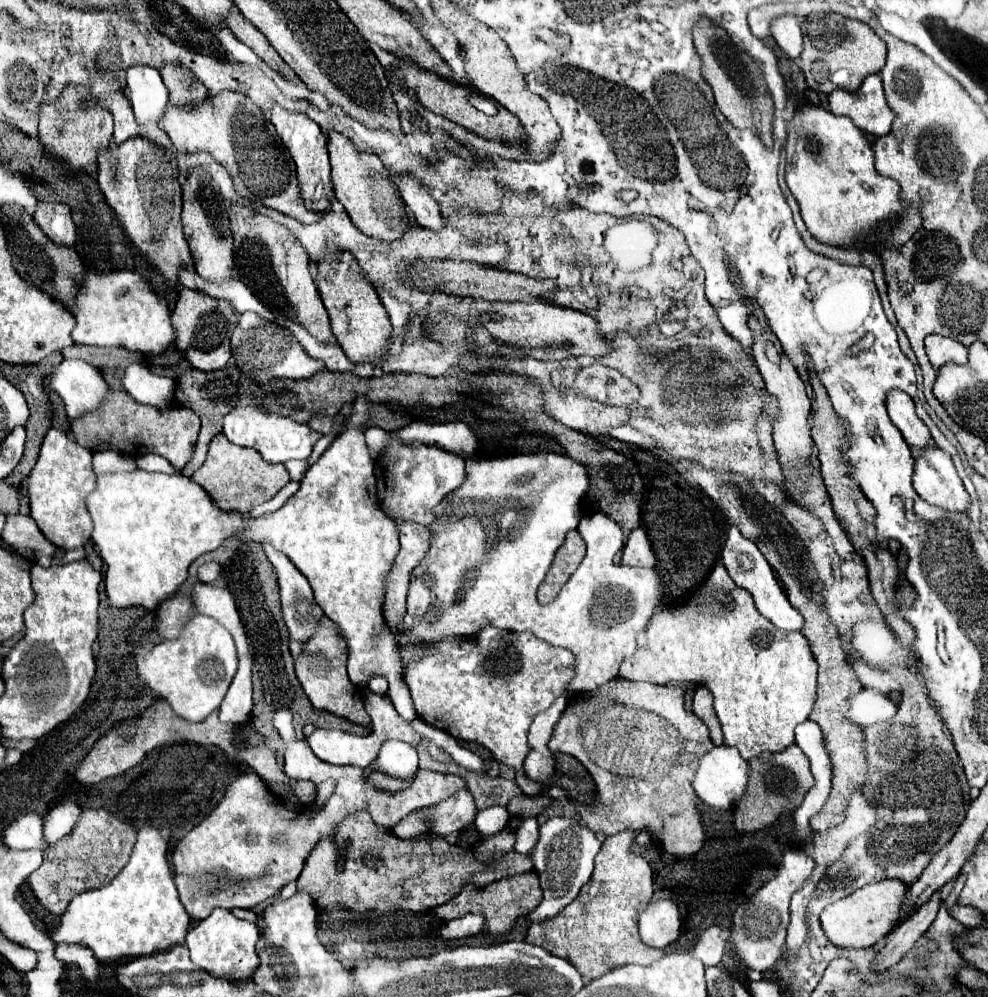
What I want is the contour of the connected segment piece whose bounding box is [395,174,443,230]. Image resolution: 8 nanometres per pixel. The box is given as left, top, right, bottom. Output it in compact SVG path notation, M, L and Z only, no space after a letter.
M397 174L395 180L399 186L401 198L415 214L417 224L431 228L431 230L441 230L443 218L439 212L439 204L431 196L431 190L411 174Z

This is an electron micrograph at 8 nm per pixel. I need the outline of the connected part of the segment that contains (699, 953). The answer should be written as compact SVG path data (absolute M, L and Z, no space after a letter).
M711 926L701 936L693 948L693 956L701 960L705 966L717 966L725 952L725 940L721 938L721 928Z

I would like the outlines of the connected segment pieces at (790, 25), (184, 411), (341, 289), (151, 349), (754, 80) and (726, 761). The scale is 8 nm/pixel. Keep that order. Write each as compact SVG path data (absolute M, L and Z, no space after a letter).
M785 14L775 20L771 20L771 34L777 42L777 46L791 58L799 58L803 50L803 34L801 34L801 24L797 16Z
M109 390L107 400L99 410L71 420L71 430L75 434L75 440L91 452L115 450L133 458L155 453L167 458L177 470L181 470L193 458L199 434L199 416L193 410L189 412L189 408L179 406L169 408L169 412L161 412L157 408L137 404L127 392Z
M331 250L325 258L317 262L315 284L329 312L331 330L345 354L353 362L377 362L383 356L383 346L391 334L391 324L373 284L359 268L355 256L345 250Z
M87 270L83 282L77 286L77 296L71 308L77 320L73 328L73 340L77 344L121 346L129 352L163 354L175 340L167 300L135 270L113 270L101 274Z
M701 18L693 30L695 48L703 60L703 78L711 84L717 108L735 128L753 130L765 146L773 146L773 100L767 90L765 78L753 58L733 44L723 28L717 28L711 20Z
M717 746L713 748L709 754L705 754L699 762L699 770L695 774L693 780L693 788L697 792L697 796L707 804L713 806L717 810L727 810L735 804L735 800L739 800L747 788L747 780L749 780L749 772L747 772L749 764L741 758L741 754L737 752L737 748L729 748L729 746Z

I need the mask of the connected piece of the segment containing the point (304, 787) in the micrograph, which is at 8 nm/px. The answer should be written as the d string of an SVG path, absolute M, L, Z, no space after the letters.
M297 780L295 782L295 796L303 802L303 804L311 804L315 800L315 786L311 782L305 780Z

